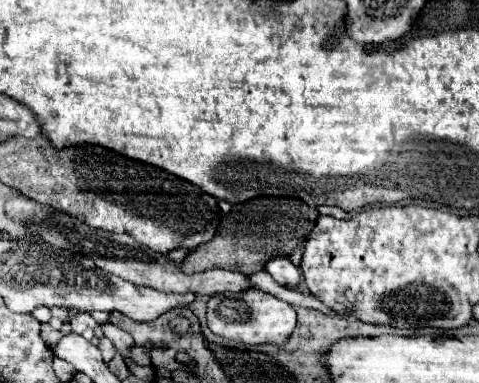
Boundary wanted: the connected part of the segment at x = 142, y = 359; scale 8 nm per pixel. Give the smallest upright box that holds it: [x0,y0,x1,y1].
[131,346,151,366]

